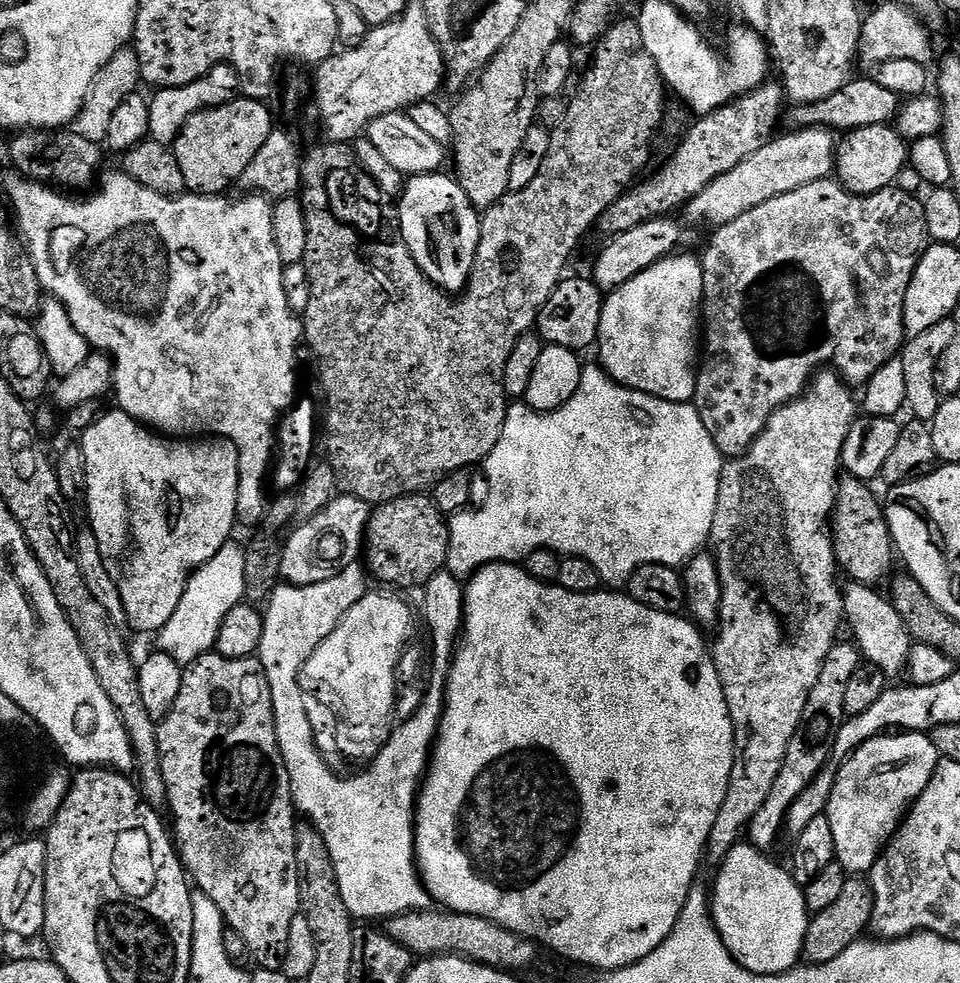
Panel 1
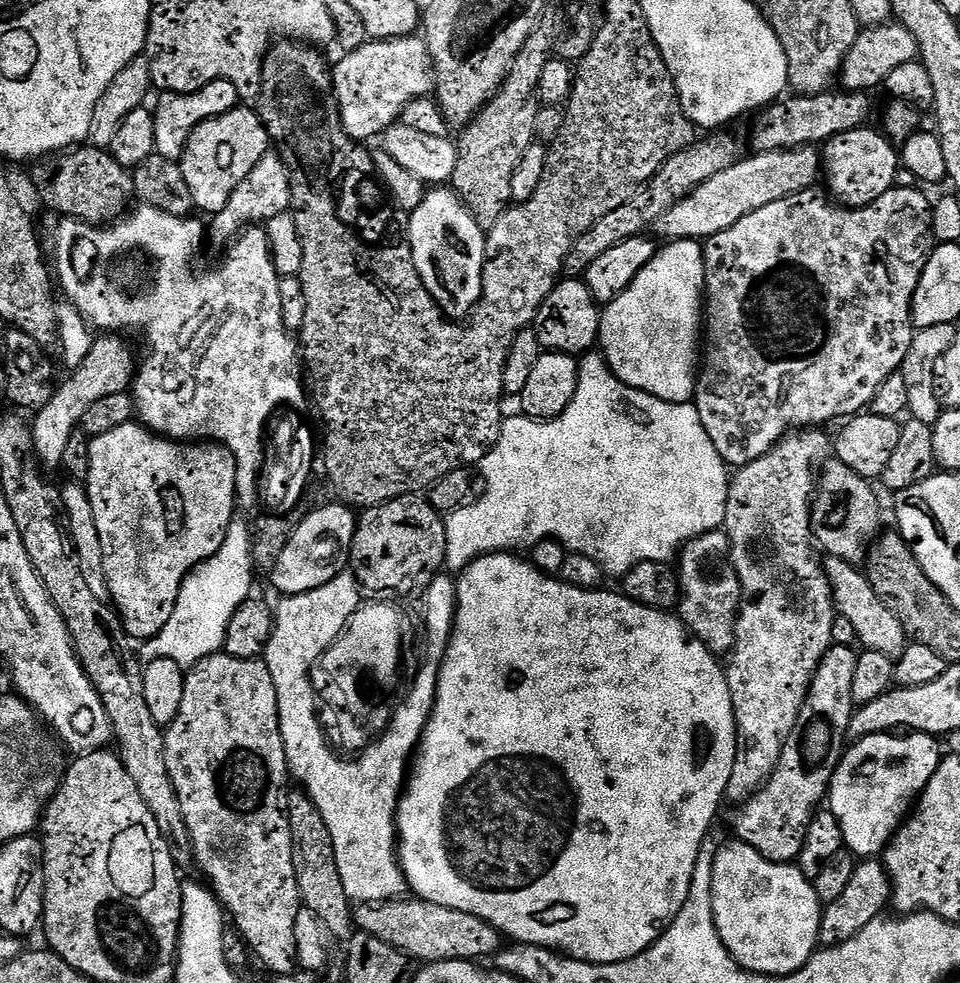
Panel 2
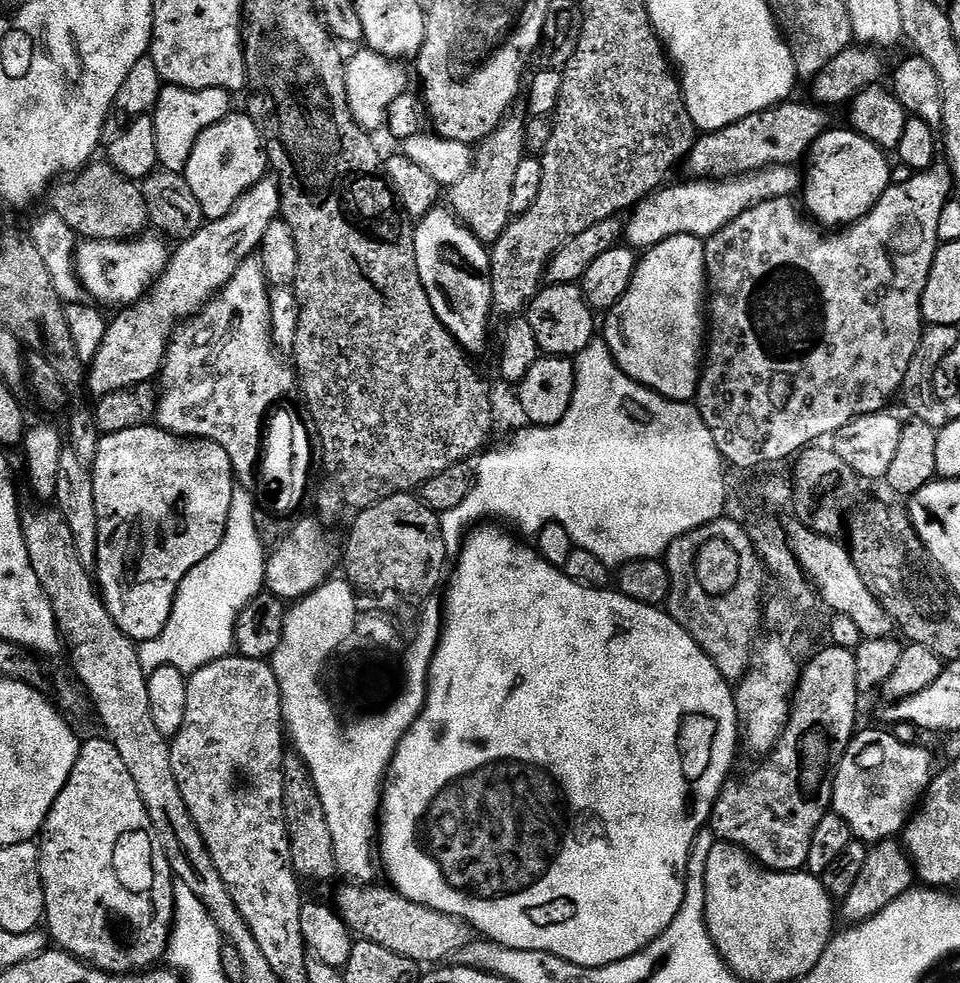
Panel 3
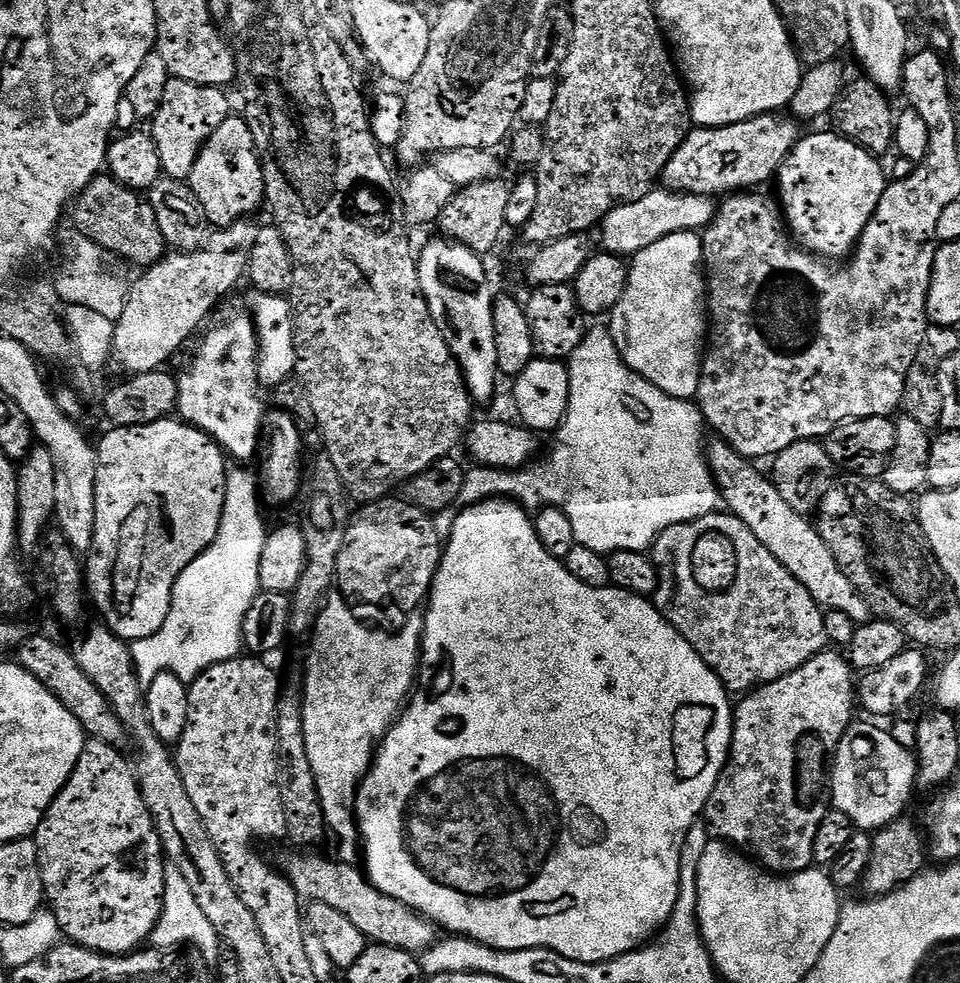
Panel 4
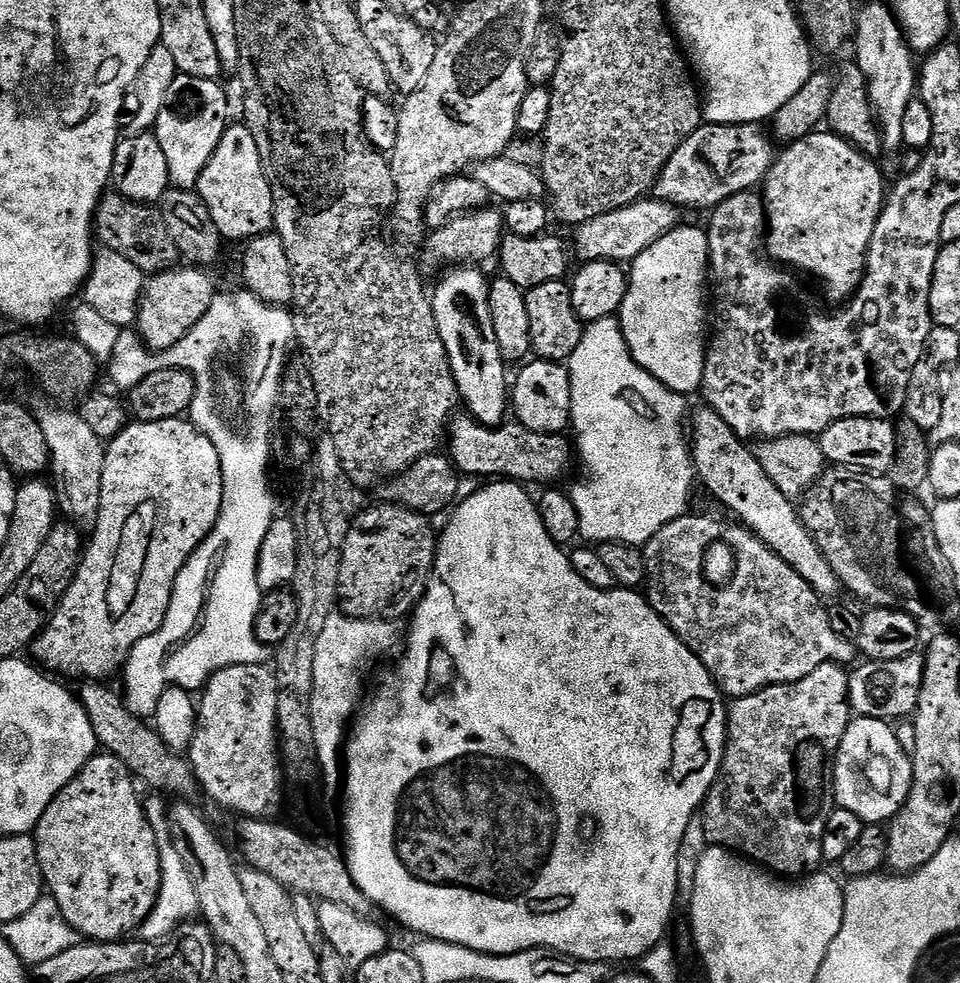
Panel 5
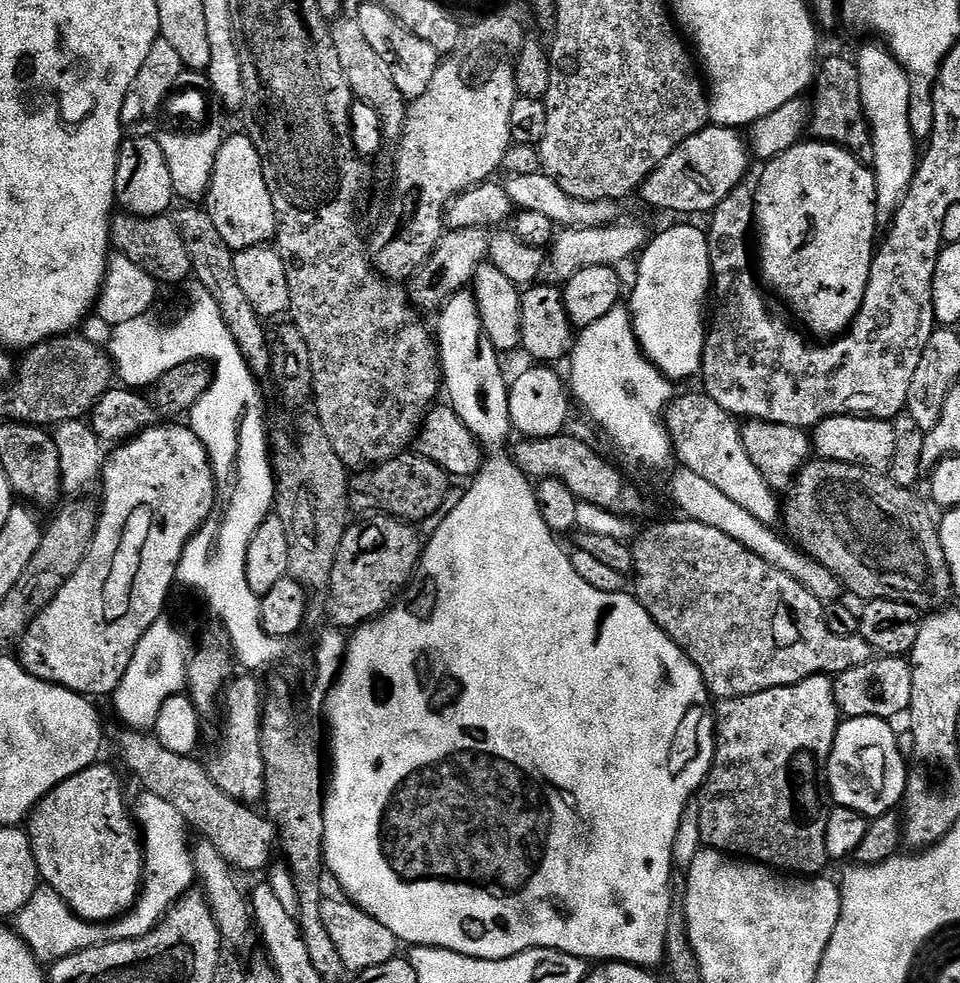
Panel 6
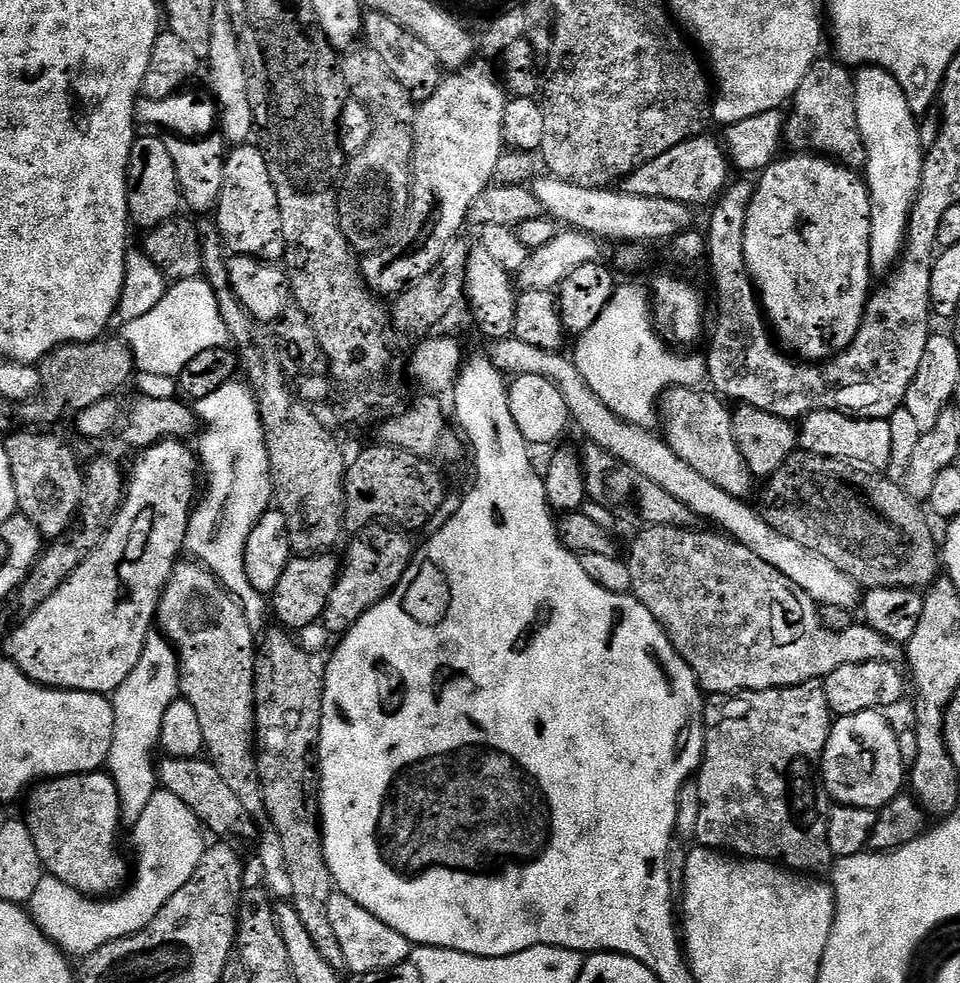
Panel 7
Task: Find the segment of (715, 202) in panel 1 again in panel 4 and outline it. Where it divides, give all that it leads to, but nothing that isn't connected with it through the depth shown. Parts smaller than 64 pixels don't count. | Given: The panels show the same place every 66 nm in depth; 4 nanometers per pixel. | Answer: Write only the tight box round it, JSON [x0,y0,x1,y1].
[598,190,718,258]

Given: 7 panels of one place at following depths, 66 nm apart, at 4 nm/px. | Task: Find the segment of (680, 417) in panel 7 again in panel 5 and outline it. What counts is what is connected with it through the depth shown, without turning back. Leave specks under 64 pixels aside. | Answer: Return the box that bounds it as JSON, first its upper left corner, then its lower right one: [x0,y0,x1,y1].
[690,406,842,598]

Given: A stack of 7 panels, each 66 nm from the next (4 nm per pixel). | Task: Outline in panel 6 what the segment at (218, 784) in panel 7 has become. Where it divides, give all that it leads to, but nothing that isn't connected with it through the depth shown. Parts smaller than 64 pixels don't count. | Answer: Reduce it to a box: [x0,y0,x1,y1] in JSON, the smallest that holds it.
[118,729,278,873]

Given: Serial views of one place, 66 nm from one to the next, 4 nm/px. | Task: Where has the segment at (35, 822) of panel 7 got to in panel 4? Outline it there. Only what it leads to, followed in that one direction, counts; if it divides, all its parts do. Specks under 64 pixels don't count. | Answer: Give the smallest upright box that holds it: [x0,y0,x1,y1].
[34,743,166,956]

